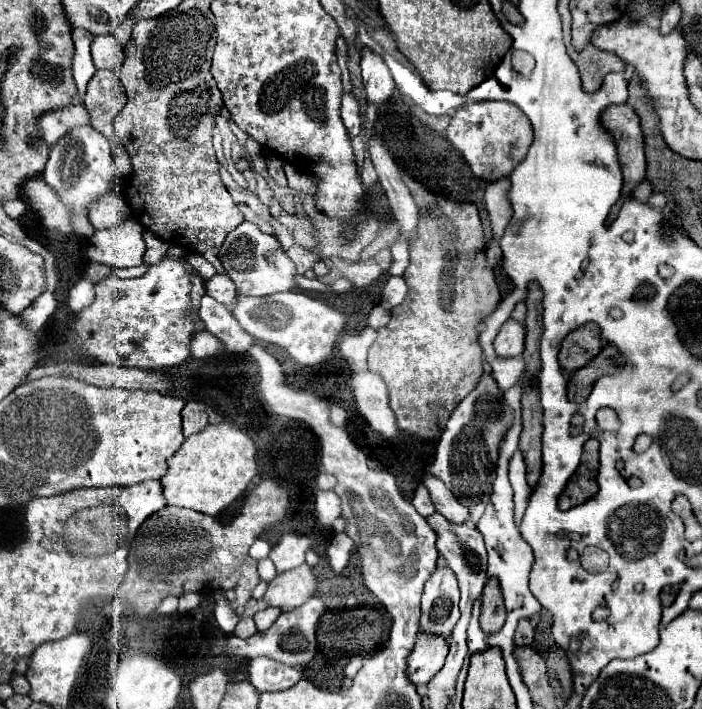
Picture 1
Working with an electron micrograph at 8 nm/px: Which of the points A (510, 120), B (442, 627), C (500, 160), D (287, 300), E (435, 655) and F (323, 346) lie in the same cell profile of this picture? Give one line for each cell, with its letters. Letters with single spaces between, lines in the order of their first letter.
A C
B
D F
E

